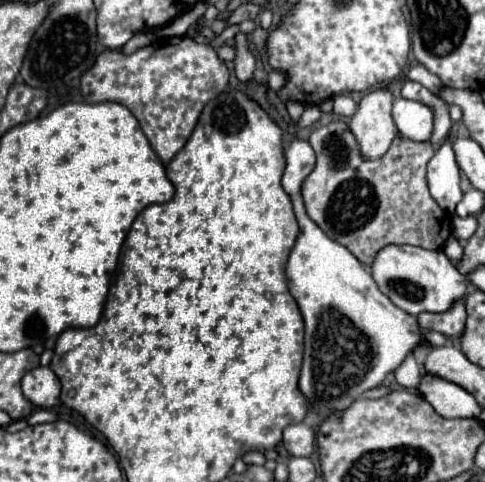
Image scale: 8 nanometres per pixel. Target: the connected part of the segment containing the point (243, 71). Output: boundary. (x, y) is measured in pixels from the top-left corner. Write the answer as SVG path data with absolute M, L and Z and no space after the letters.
M237 34L237 56L235 56L235 76L237 80L245 82L253 78L253 70L255 70L255 56L251 54L251 50L247 48L247 36L245 34Z

